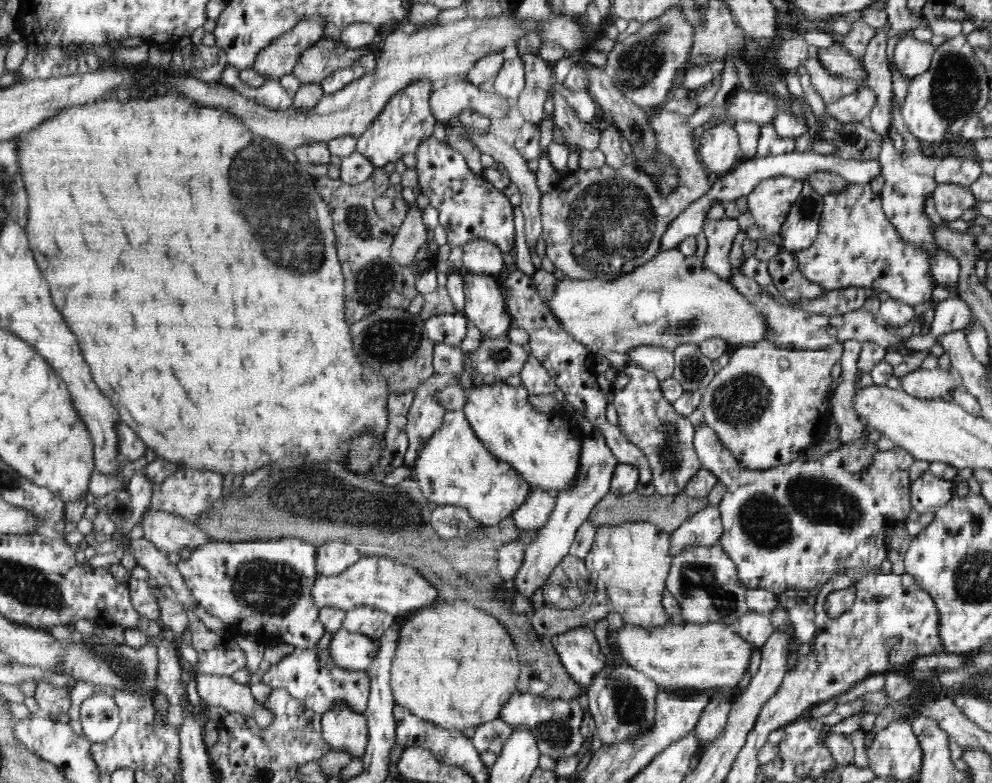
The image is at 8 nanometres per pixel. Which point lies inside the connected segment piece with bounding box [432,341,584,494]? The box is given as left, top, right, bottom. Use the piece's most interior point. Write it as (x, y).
(545, 449)

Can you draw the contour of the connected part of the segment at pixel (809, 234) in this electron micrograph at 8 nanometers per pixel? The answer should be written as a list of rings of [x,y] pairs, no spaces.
[[[804,181],[803,190],[779,232],[783,250],[792,253],[808,248],[816,240],[823,210],[824,196],[821,196],[808,181]]]

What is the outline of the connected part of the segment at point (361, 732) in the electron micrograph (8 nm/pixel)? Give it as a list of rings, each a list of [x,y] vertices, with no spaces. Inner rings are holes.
[[[345,703],[332,706],[321,715],[324,740],[332,749],[361,758],[368,742],[367,717]]]

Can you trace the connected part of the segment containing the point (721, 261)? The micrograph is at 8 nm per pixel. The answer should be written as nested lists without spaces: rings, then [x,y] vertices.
[[[715,203],[707,211],[702,231],[707,240],[707,252],[703,258],[704,266],[715,273],[721,280],[732,282],[734,269],[728,259],[728,252],[734,236],[738,234],[740,226],[736,219],[726,215],[726,203]]]

